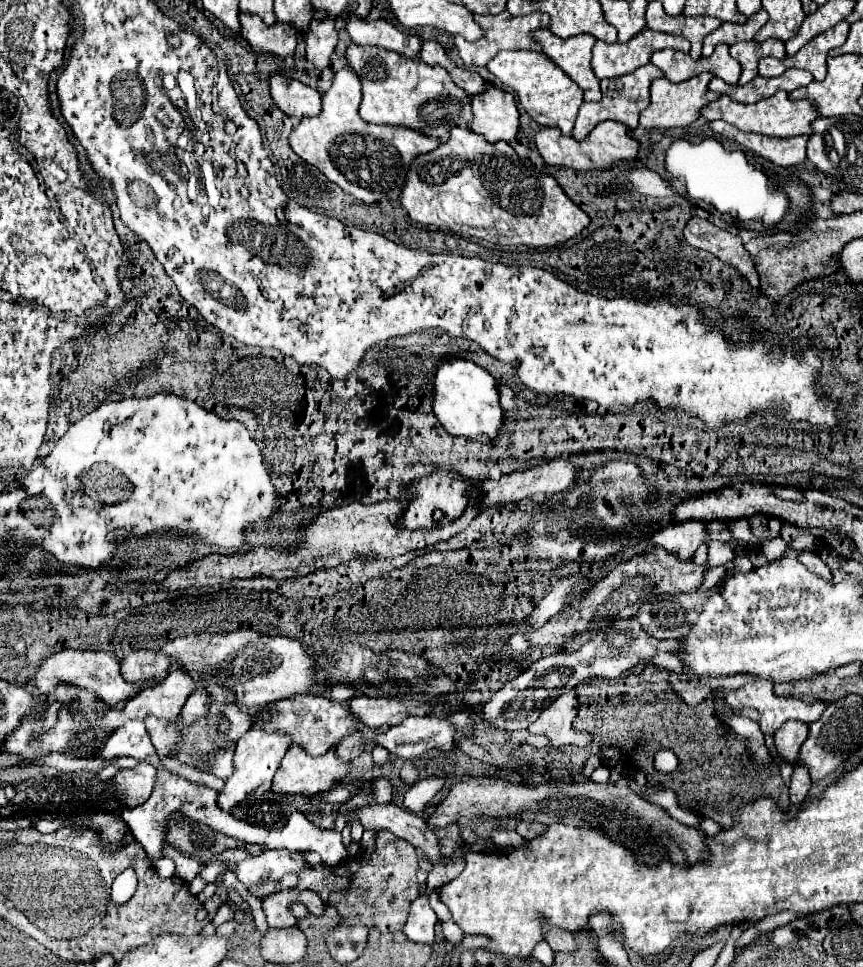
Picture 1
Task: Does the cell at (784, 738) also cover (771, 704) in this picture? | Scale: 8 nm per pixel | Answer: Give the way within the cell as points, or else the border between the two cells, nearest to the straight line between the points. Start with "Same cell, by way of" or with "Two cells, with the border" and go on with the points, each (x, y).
Two cells, with the border (774, 736), (775, 731), (777, 731), (777, 729), (785, 721), (799, 720), (807, 723), (807, 725), (809, 726)

